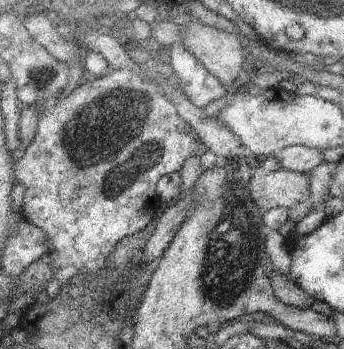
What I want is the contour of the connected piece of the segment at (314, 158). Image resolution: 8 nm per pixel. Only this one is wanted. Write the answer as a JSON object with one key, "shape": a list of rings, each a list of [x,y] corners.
{"shape":[[[301,145],[284,148],[271,157],[279,160],[281,168],[303,174],[309,174],[324,161],[322,151]]]}

